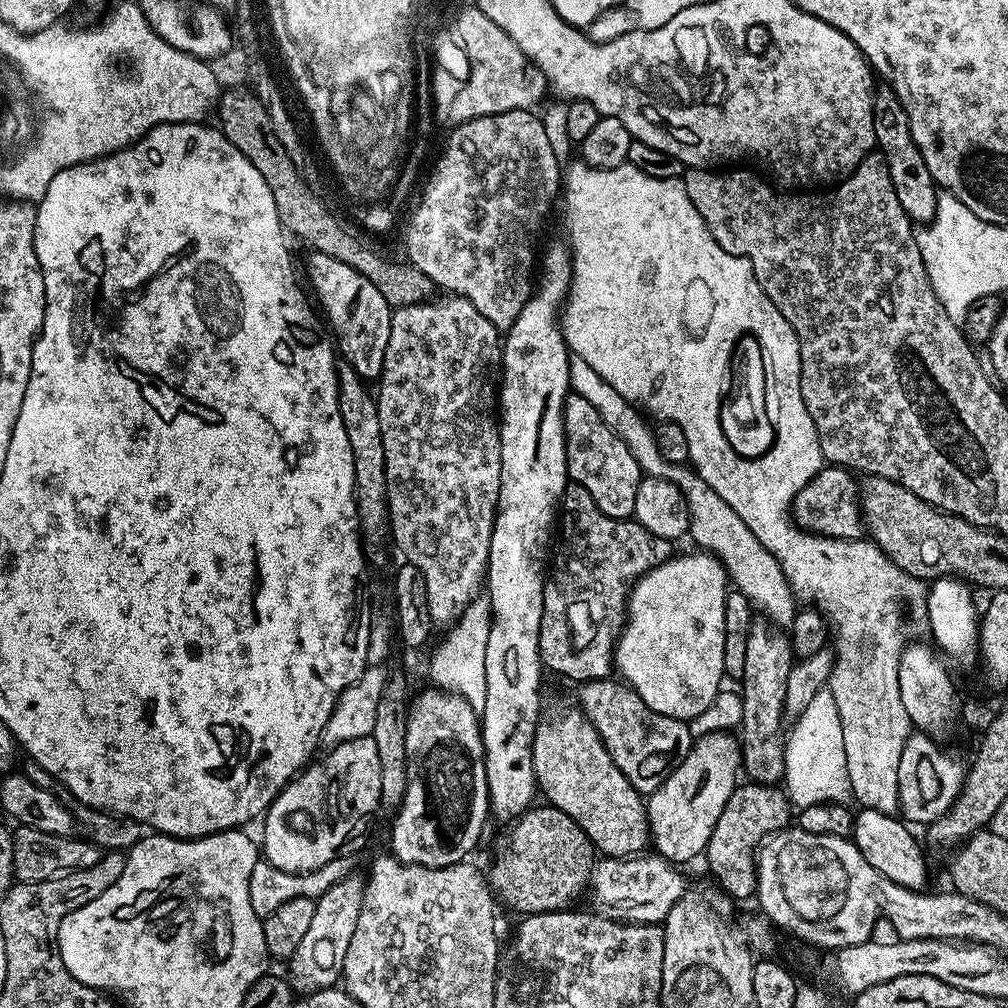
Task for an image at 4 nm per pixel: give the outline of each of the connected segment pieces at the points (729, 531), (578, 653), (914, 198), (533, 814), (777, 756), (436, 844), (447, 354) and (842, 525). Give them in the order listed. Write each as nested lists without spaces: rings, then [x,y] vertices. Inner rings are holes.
[[[573,355],[568,357],[568,386],[571,391],[586,398],[586,402],[590,402],[590,406],[594,406],[598,414],[602,414],[602,422],[610,426],[610,430],[619,440],[626,442],[644,476],[660,476],[663,480],[678,485],[688,503],[687,535],[692,536],[696,543],[693,545],[697,549],[717,556],[724,563],[731,587],[746,594],[753,609],[760,611],[761,608],[773,625],[791,625],[798,608],[786,582],[786,574],[782,574],[782,566],[778,566],[778,558],[774,558],[774,554],[770,554],[770,550],[766,550],[766,546],[762,546],[762,542],[758,542],[758,538],[750,534],[746,522],[742,522],[742,518],[738,518],[738,514],[734,514],[734,510],[730,510],[730,506],[726,506],[726,502],[722,502],[722,498],[714,494],[714,490],[695,470],[689,470],[682,464],[666,462],[666,458],[658,454],[654,431],[650,424],[648,428],[649,421],[641,415],[637,405],[626,402],[626,398],[622,398],[622,394],[618,394],[618,390],[614,390],[614,386],[606,382],[606,378],[598,378],[596,371],[586,361]]]
[[[569,483],[564,490],[562,497],[562,511],[558,516],[558,536],[560,532],[560,549],[555,549],[554,555],[550,560],[550,567],[546,572],[544,581],[544,609],[542,610],[542,626],[540,627],[540,658],[545,669],[548,668],[552,672],[557,672],[560,676],[565,676],[568,680],[576,680],[575,682],[587,682],[589,680],[602,680],[611,677],[614,672],[614,653],[616,650],[616,642],[620,638],[622,625],[626,620],[626,605],[628,597],[632,590],[632,585],[645,576],[652,568],[656,568],[660,564],[665,564],[672,559],[674,555],[673,541],[666,538],[660,538],[654,534],[650,534],[650,530],[646,530],[641,524],[637,524],[635,519],[615,520],[606,514],[602,514],[602,510],[596,508],[594,498],[590,498],[590,494],[581,484]],[[568,632],[568,640],[572,643],[572,652],[564,652],[564,635]]]
[[[887,86],[877,87],[873,91],[872,109],[876,148],[884,156],[884,164],[890,170],[894,194],[898,194],[898,202],[902,202],[902,210],[906,210],[909,220],[920,226],[927,225],[936,213],[938,185],[926,166],[926,158],[922,158],[922,150],[918,150],[910,134],[910,118],[906,118],[906,110],[902,110],[902,102],[898,102],[894,90]]]
[[[533,806],[521,816],[517,816],[512,828],[508,832],[508,844],[504,844],[496,852],[492,860],[492,869],[487,869],[486,879],[501,905],[509,904],[519,914],[531,914],[534,912],[559,912],[567,909],[580,895],[589,891],[592,883],[592,869],[598,863],[598,853],[592,847],[590,838],[562,810],[551,806]]]
[[[753,623],[746,640],[746,667],[738,678],[741,688],[738,695],[742,706],[738,739],[743,775],[751,783],[776,786],[786,776],[784,702],[786,678],[790,678],[794,657],[792,643],[788,641],[787,635],[777,630],[771,623],[763,623]]]
[[[431,686],[408,709],[406,722],[406,758],[408,777],[406,794],[400,809],[391,817],[391,855],[403,864],[421,864],[427,868],[445,868],[459,864],[480,840],[484,832],[484,819],[489,819],[488,783],[484,769],[484,743],[480,737],[480,717],[456,692],[445,692]]]
[[[449,295],[448,300],[433,299],[431,302],[406,306],[393,311],[390,326],[390,342],[386,342],[384,369],[378,381],[380,392],[375,393],[378,406],[378,422],[382,422],[382,446],[386,450],[386,494],[388,495],[388,522],[390,536],[400,547],[403,559],[413,564],[422,574],[430,618],[433,625],[451,625],[460,619],[464,607],[475,600],[486,580],[492,527],[496,521],[496,503],[502,478],[502,450],[500,449],[500,425],[498,423],[498,381],[502,376],[502,336],[494,325],[474,305],[462,296]]]
[[[824,466],[802,486],[792,501],[791,513],[799,528],[805,528],[816,536],[829,536],[835,540],[858,540],[865,535],[864,513],[860,510],[858,484],[849,469]]]

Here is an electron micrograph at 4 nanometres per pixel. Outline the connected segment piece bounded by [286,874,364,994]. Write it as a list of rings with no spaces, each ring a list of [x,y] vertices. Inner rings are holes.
[[[355,874],[343,876],[337,884],[330,886],[330,890],[326,890],[326,894],[318,897],[310,927],[302,937],[298,950],[294,950],[291,960],[286,964],[286,979],[291,984],[293,993],[320,992],[324,988],[333,987],[341,979],[344,959],[350,950],[350,938],[358,926],[363,897],[364,880]]]

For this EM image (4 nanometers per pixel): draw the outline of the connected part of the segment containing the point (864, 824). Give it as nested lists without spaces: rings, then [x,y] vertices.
[[[861,807],[859,811],[855,813],[852,822],[851,839],[858,846],[862,858],[870,862],[874,870],[890,878],[890,882],[903,888],[923,889],[923,884],[928,880],[928,864],[924,861],[924,852],[920,849],[919,842],[912,837],[913,829],[895,815],[887,816],[878,810],[865,807]]]

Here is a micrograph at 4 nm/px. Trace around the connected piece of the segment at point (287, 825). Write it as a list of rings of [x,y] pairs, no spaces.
[[[371,736],[342,742],[323,754],[324,757],[319,757],[320,764],[309,763],[279,792],[263,817],[262,856],[274,866],[278,866],[278,870],[313,872],[326,866],[326,862],[351,857],[351,852],[356,852],[363,846],[364,840],[360,835],[367,830],[368,819],[380,808],[382,774],[378,766],[378,746],[374,746]]]

